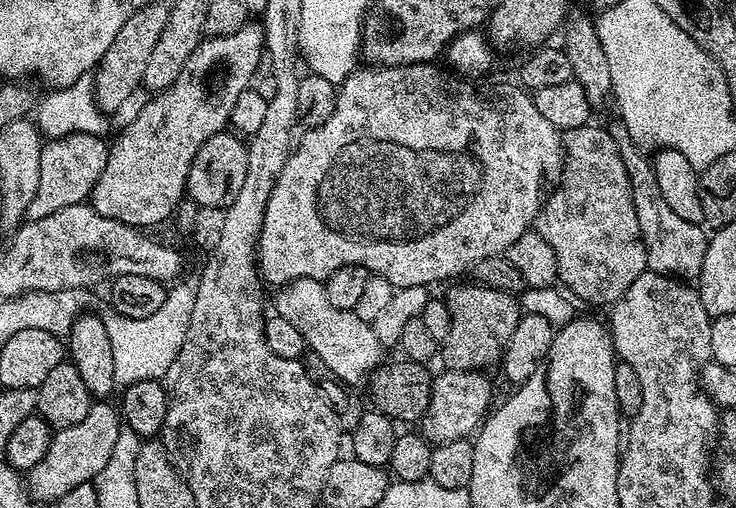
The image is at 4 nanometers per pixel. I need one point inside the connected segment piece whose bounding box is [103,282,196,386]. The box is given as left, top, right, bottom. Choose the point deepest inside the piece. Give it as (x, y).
(143, 348)

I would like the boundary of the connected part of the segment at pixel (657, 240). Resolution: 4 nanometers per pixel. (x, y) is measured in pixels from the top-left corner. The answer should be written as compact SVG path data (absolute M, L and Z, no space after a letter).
M619 118L613 120L611 123L608 122L606 127L619 146L622 164L630 180L630 194L633 199L634 214L638 219L640 240L646 250L647 269L683 280L699 277L708 245L707 233L703 232L705 229L699 224L687 222L679 217L667 205L667 201L663 200L662 190L659 189L658 178L655 177L649 155L629 137L628 127L623 120Z

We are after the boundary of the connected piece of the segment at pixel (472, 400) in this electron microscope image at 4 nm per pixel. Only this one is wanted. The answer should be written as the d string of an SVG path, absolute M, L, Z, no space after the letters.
M446 370L432 381L431 400L420 420L420 432L433 445L471 437L487 417L492 401L492 386L483 371Z

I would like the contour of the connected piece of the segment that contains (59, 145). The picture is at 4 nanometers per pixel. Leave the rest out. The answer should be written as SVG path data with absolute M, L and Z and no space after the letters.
M70 134L57 140L49 139L42 150L42 162L38 166L38 191L28 207L28 220L46 218L63 210L65 206L83 204L94 190L94 182L106 167L110 144L104 136L94 134Z

